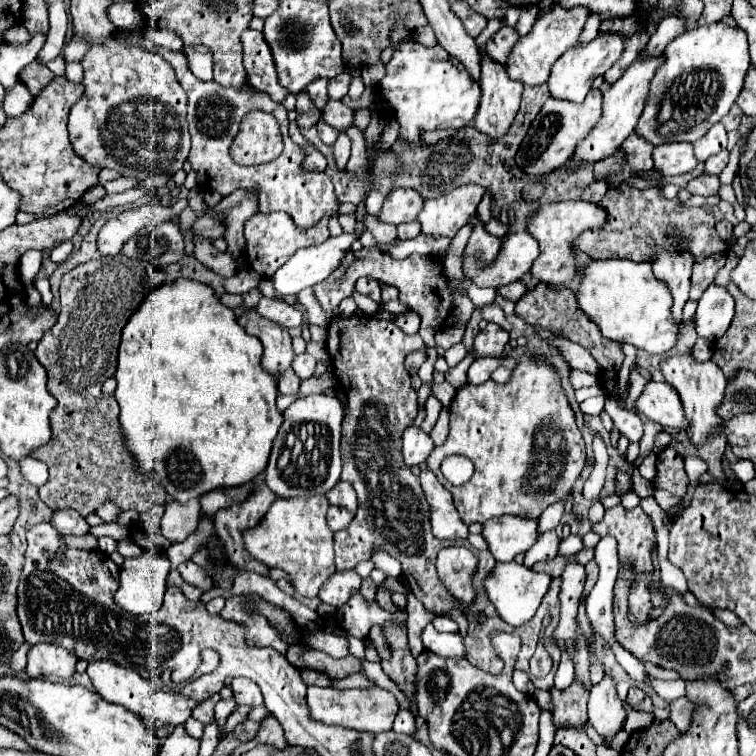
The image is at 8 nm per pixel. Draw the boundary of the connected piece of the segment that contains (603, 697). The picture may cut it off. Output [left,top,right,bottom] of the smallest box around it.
[588,678,626,740]

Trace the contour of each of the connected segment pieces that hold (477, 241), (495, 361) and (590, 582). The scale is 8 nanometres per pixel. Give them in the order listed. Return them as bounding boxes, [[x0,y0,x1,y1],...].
[[464,216,500,264],[468,357,517,384],[584,560,598,594]]

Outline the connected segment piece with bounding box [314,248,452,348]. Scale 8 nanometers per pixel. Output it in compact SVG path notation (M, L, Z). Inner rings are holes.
M362 248L360 252L346 252L344 258L340 260L340 264L336 266L336 270L322 280L320 284L314 286L314 296L318 300L318 304L322 306L322 310L326 312L328 318L336 318L338 316L338 304L340 300L352 296L354 286L358 282L358 278L372 278L378 280L380 284L392 284L394 288L398 288L398 300L412 308L414 312L420 314L422 324L418 334L422 336L424 344L428 348L434 348L434 334L442 328L442 324L446 322L450 310L452 310L452 290L448 286L448 278L444 274L444 270L430 258L430 256L420 256L420 254L412 254L406 260L398 262L392 260L388 254L380 252L378 248Z

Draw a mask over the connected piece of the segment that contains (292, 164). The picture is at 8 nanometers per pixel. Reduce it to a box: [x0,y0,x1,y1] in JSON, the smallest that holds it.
[160,48,338,228]

